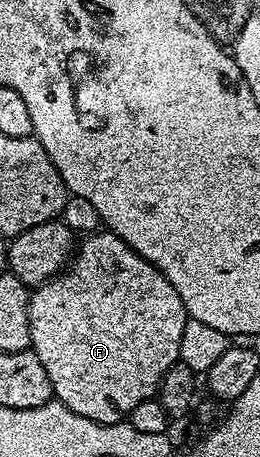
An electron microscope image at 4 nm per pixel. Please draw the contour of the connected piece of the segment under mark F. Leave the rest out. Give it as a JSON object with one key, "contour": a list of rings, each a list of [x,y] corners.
{"contour":[[[99,230],[96,236],[91,236],[87,241],[78,245],[77,251],[72,255],[68,265],[59,275],[51,280],[47,280],[38,285],[30,293],[29,302],[29,338],[31,339],[30,351],[41,358],[41,366],[45,366],[45,374],[49,374],[49,382],[54,399],[60,404],[64,404],[69,410],[73,410],[75,416],[84,416],[93,422],[111,424],[119,421],[126,421],[128,414],[141,402],[152,399],[159,391],[161,378],[165,378],[165,370],[173,366],[179,360],[179,347],[181,346],[181,336],[185,332],[185,326],[188,322],[187,311],[181,302],[181,294],[169,286],[169,278],[161,274],[137,250],[130,248],[125,241],[117,238],[117,234],[106,230]]]}

